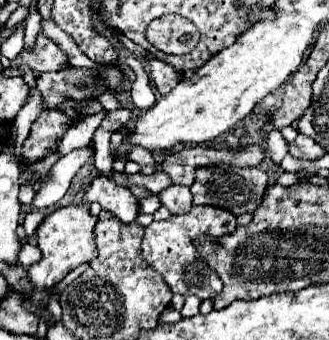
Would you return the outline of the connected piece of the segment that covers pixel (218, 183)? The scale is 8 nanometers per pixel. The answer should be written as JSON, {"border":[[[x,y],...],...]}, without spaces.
{"border":[[[220,164],[216,168],[200,168],[196,172],[196,184],[190,186],[194,204],[210,204],[230,210],[240,216],[244,212],[254,212],[262,202],[262,194],[268,186],[268,176],[260,168],[236,168],[230,164]]]}

